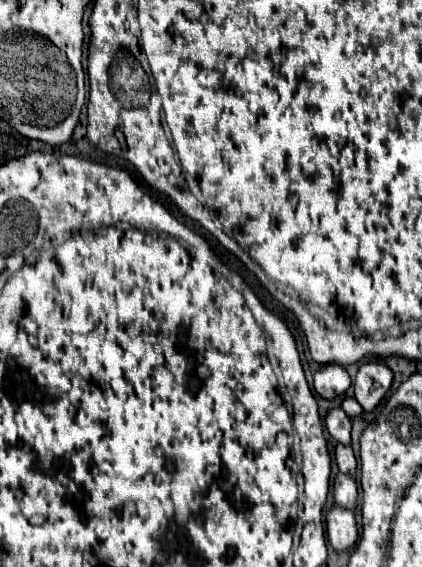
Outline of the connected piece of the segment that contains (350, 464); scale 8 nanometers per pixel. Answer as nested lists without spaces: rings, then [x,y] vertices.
[[[344,444],[336,446],[336,464],[338,464],[342,474],[354,476],[354,472],[356,472],[356,458],[354,458],[354,452],[352,452],[350,446],[344,446]]]

